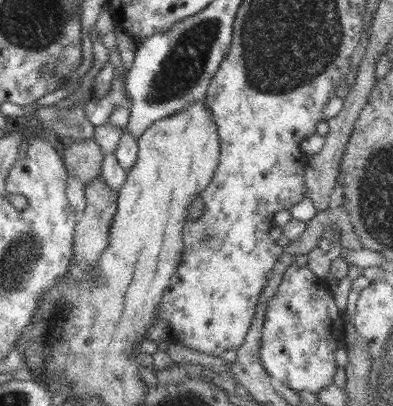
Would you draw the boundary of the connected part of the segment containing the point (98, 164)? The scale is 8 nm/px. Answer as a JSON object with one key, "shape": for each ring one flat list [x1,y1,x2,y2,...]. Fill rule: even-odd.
{"shape":[[94,138,67,140,63,153,67,174,75,176,84,186,100,176,104,153]]}

